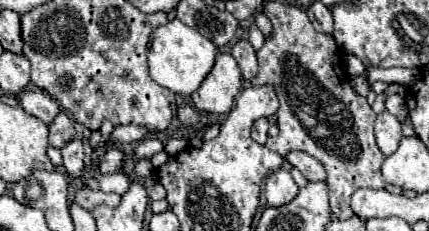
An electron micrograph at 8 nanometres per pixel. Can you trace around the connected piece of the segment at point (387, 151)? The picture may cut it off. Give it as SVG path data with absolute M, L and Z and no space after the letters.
M387 111L379 113L375 119L375 137L377 145L383 155L391 155L397 151L399 141L401 141L401 123Z

